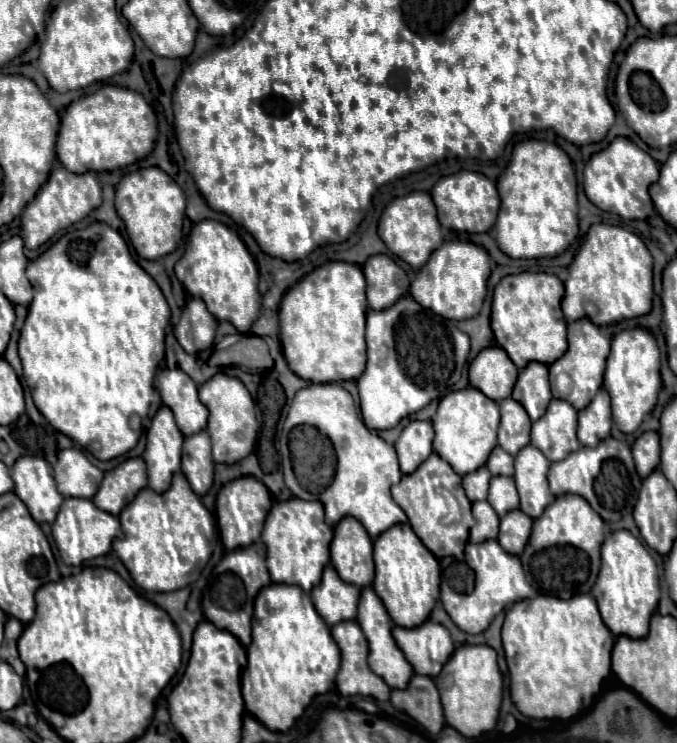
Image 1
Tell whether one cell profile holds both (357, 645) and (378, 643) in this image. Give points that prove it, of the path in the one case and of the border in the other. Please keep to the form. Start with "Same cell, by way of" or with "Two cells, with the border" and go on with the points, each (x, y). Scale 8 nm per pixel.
Two cells, with the border (356, 620), (359, 622), (361, 629), (364, 630), (365, 637), (368, 638), (369, 665), (372, 666), (372, 670), (392, 690)

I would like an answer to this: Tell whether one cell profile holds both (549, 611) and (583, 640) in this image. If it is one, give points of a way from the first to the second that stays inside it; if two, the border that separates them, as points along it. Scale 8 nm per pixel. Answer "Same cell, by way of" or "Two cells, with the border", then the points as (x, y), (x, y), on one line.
Same cell, by way of (561, 630)

